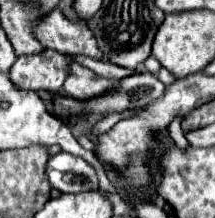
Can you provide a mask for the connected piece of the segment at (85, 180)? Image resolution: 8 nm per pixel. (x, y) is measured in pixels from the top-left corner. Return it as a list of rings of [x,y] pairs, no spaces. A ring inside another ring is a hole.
[[[59,152],[47,164],[47,176],[59,192],[89,192],[99,190],[99,178],[95,168],[79,156]]]

